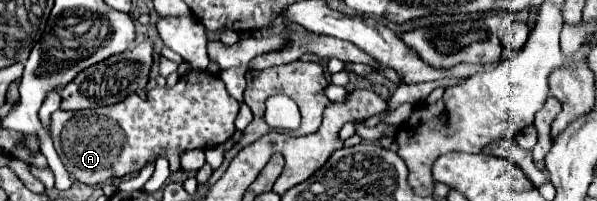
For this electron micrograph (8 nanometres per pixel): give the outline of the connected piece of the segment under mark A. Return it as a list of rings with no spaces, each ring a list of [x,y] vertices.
[[[190,70],[188,74],[180,76],[178,84],[172,88],[154,88],[148,90],[146,100],[138,98],[138,94],[130,94],[122,102],[114,106],[104,106],[104,108],[94,108],[94,110],[56,110],[52,114],[52,140],[54,148],[66,166],[66,170],[72,174],[76,182],[84,184],[100,184],[112,178],[122,178],[126,174],[138,172],[144,168],[144,164],[150,160],[150,156],[158,156],[162,150],[170,154],[170,168],[178,170],[180,164],[180,154],[184,150],[192,148],[214,148],[216,144],[224,144],[226,140],[232,138],[236,132],[234,120],[238,114],[238,102],[226,92],[224,82],[210,72],[200,72],[200,70]]]

